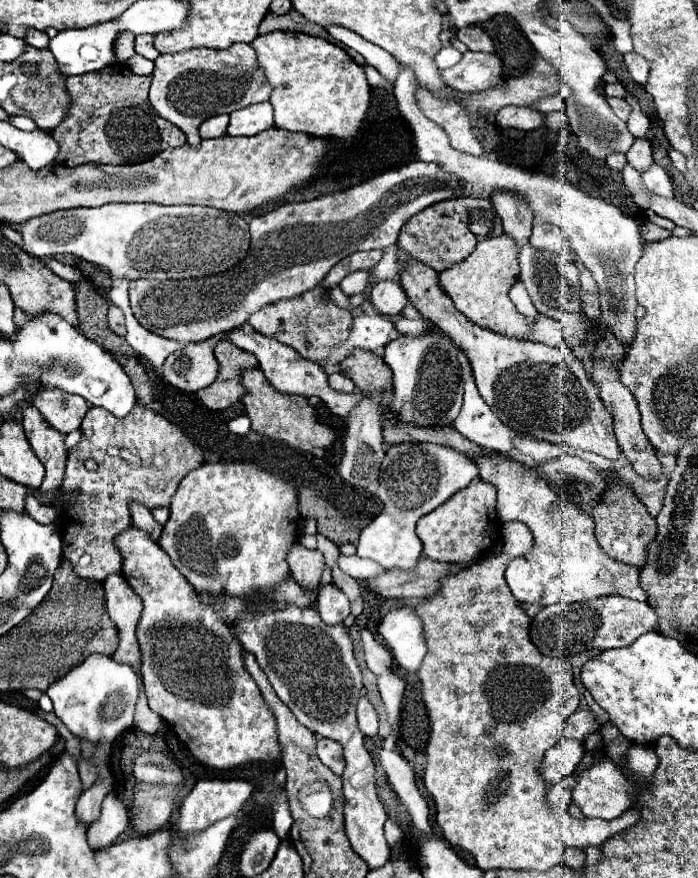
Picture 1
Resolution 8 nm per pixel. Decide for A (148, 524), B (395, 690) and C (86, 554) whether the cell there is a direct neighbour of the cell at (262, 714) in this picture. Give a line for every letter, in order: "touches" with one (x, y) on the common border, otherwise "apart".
A: touches (145, 532)
B: apart
C: touches (119, 549)

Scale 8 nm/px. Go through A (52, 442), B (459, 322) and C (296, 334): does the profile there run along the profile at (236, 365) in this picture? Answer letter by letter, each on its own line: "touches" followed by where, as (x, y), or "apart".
A: apart
B: apart
C: apart

